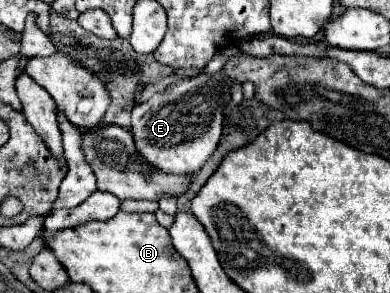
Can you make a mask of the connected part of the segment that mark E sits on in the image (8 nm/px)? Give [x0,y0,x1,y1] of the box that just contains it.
[130,70,232,176]

